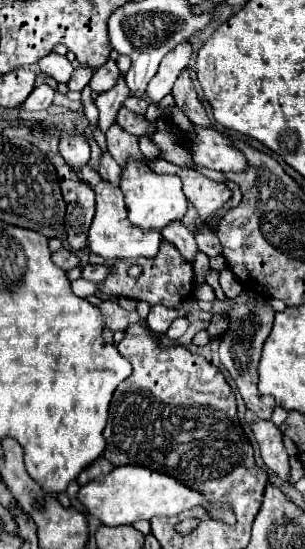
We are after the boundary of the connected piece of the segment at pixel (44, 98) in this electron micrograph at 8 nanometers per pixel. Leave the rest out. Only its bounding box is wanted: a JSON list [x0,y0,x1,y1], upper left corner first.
[23,84,55,110]

